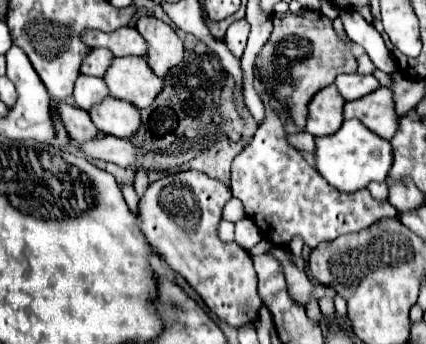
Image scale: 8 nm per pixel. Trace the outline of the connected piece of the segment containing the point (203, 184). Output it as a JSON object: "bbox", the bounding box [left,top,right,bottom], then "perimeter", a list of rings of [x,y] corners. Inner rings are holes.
{"bbox":[139,170,263,326],"perimeter":[[[187,170],[151,182],[139,200],[139,218],[149,244],[189,282],[209,310],[227,324],[241,326],[255,320],[263,302],[257,294],[257,274],[251,256],[233,242],[221,242],[217,234],[223,206],[229,200],[231,192],[225,184],[203,172]]]}

